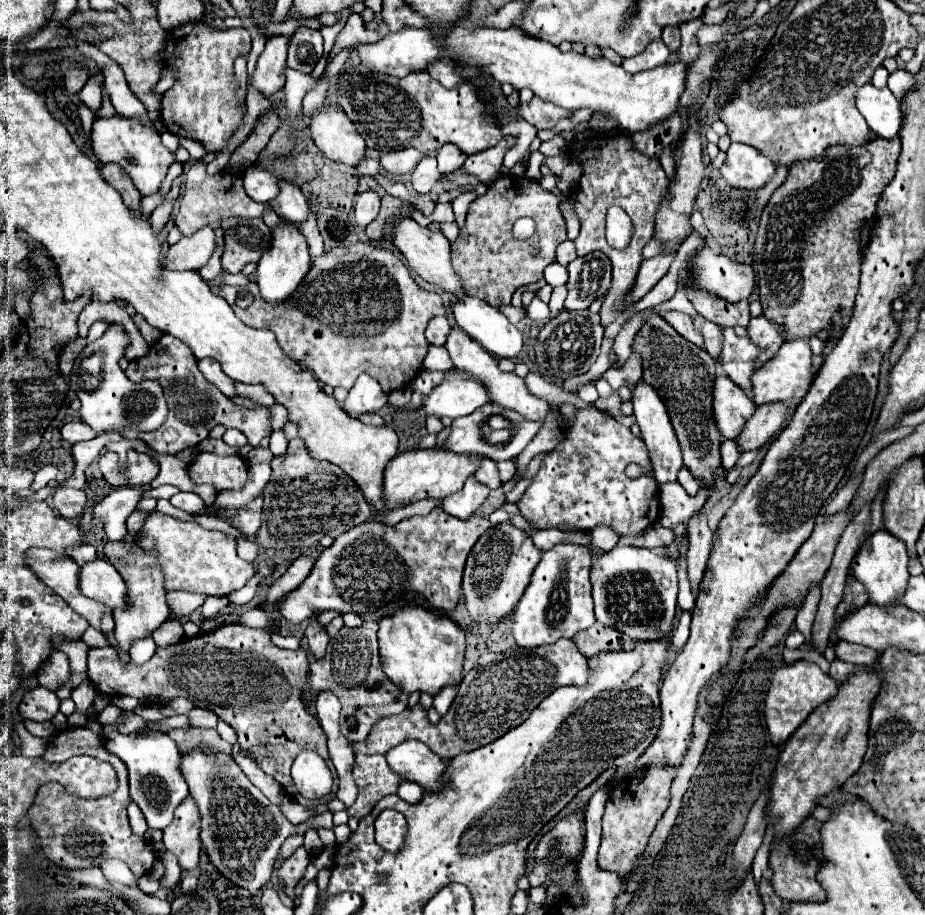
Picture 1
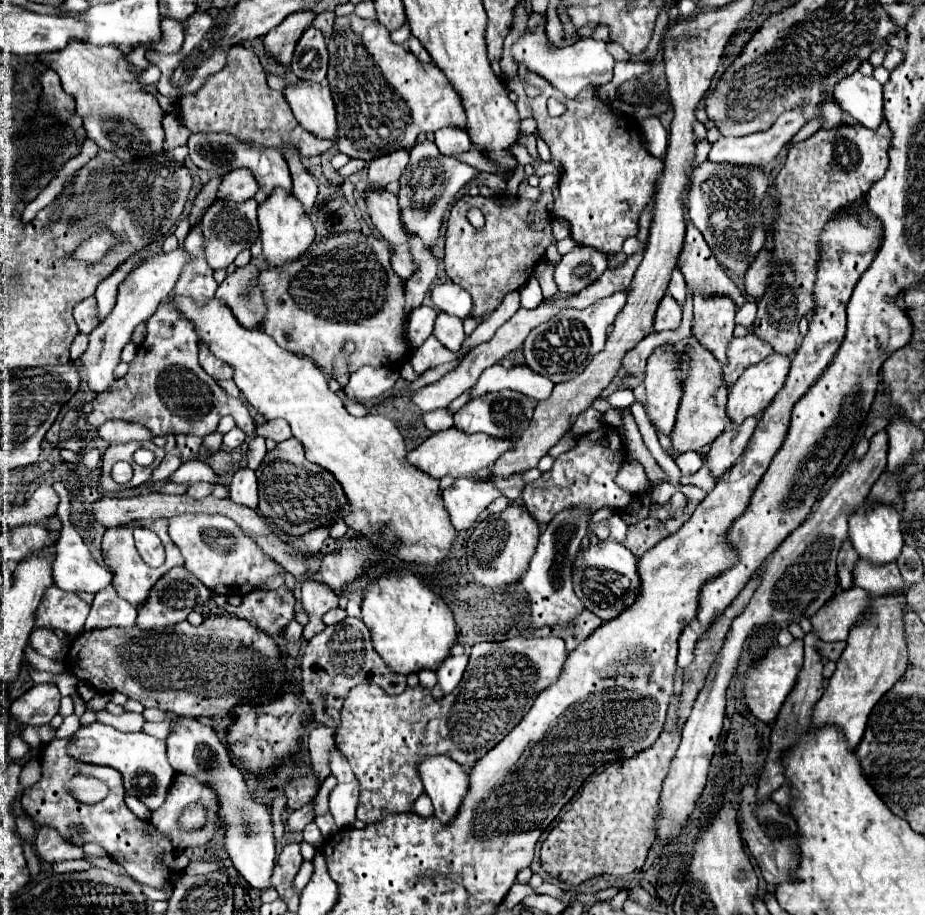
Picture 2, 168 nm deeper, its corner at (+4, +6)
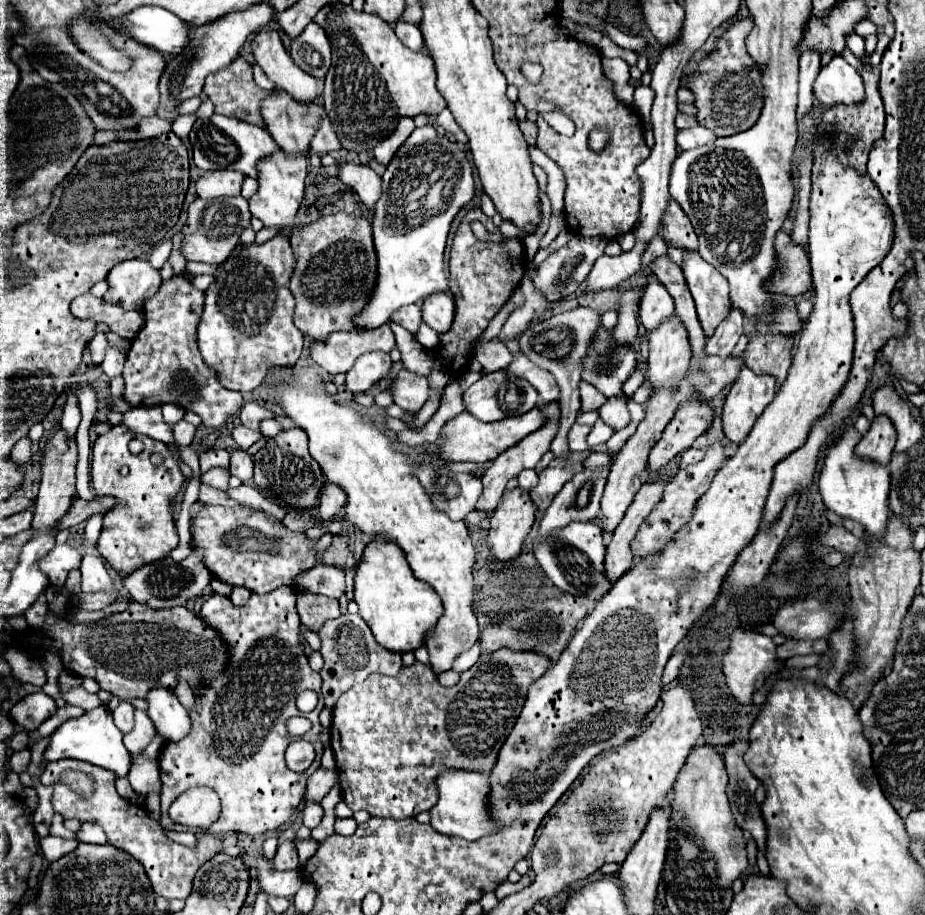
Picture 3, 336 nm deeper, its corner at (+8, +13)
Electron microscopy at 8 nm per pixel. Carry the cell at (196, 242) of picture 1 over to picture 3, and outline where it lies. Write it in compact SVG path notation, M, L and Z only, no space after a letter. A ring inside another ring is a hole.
M131 259L115 265L107 275L109 289L105 301L123 309L141 309L161 287L161 273L147 259Z

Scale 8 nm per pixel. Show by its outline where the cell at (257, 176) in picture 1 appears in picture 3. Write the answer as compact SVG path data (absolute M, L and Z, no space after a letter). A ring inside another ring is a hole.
M207 171L197 179L197 195L203 199L237 197L241 195L241 183L245 175L237 171Z

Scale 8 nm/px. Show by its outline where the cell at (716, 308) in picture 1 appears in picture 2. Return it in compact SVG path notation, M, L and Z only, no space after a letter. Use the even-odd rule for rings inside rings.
M687 220L687 232L683 250L677 258L677 268L683 272L687 286L695 290L703 290L707 296L711 294L727 294L735 304L743 304L745 298L735 286L735 282L727 276L727 272L715 262L715 256L711 254L711 248L699 234L699 230L693 226L691 220Z

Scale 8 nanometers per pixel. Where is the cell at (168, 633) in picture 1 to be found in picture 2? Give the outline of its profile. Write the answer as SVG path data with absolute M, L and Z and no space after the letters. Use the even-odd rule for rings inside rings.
M175 566L175 568L171 568L165 576L161 576L161 578L157 580L157 584L151 588L151 592L149 592L149 602L139 608L137 626L147 628L147 630L149 630L149 628L173 626L175 622L185 620L191 610L203 608L203 604L205 604L211 596L213 596L213 592L207 590L207 586L203 586L203 582L199 582L199 578L195 578L187 568Z

